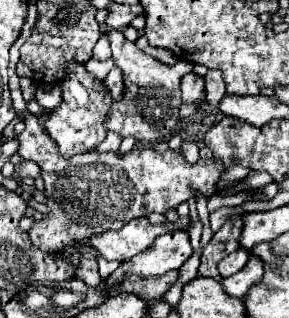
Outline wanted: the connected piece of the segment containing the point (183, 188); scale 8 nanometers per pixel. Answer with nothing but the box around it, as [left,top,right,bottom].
[18,114,224,252]

